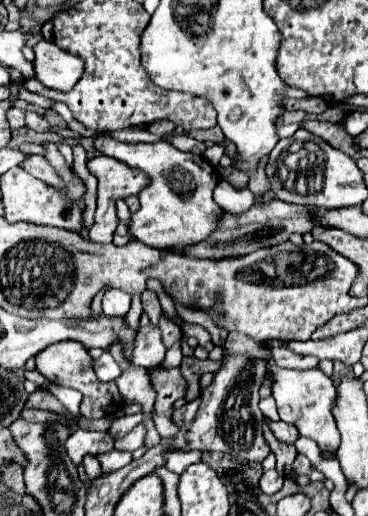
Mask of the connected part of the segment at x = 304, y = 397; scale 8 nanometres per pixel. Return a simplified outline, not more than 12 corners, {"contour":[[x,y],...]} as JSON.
{"contour":[[272,360],[280,420],[338,450],[336,388],[320,368],[286,370]]}

